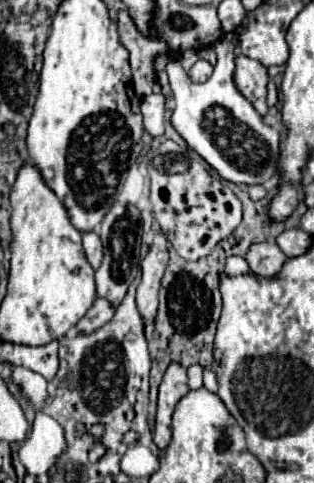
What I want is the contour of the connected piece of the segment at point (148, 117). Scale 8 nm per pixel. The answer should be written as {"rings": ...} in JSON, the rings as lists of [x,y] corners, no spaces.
{"rings":[[[151,93],[143,99],[141,103],[141,113],[143,113],[143,125],[145,125],[145,131],[151,135],[151,137],[157,137],[157,135],[163,135],[165,133],[165,97],[159,93]]]}

